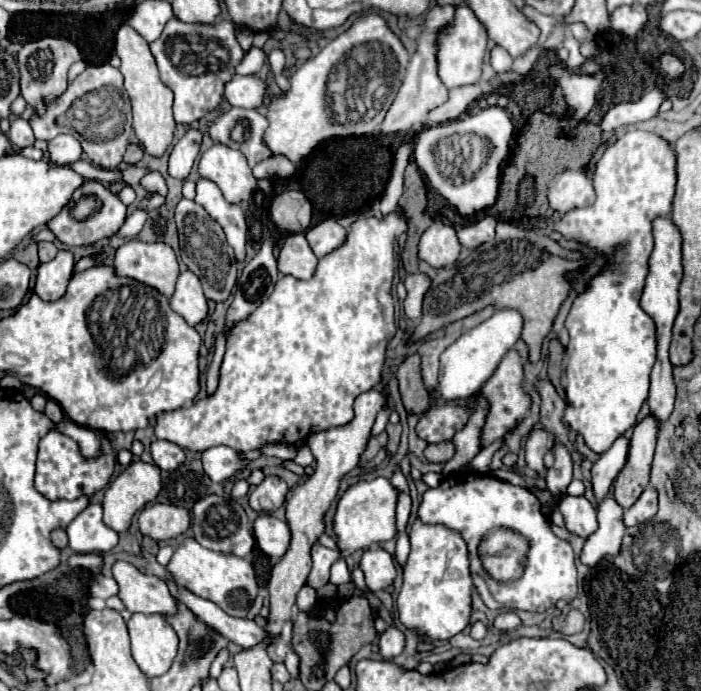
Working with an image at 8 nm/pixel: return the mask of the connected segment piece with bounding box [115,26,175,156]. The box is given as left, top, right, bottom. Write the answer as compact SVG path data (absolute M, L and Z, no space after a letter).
M121 26L117 32L117 42L115 42L115 52L121 58L121 74L125 78L125 90L131 98L133 106L133 130L143 146L145 152L151 156L161 156L167 146L173 140L175 132L175 120L171 114L171 104L173 104L173 94L171 90L161 82L157 74L157 64L155 58L149 50L149 44L143 36L139 36L133 28Z

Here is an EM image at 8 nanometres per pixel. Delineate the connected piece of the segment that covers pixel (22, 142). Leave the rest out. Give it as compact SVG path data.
M15 116L11 120L11 128L9 128L9 140L15 148L23 148L23 146L33 146L35 142L35 136L33 136L33 130L29 126L27 120Z

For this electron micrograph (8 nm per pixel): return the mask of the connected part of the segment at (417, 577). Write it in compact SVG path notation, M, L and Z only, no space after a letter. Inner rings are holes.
M415 520L409 530L411 552L403 570L403 586L397 596L399 618L405 626L415 628L419 636L429 640L449 640L457 632L461 632L469 624L471 614L471 576L469 576L469 560L467 560L467 546L463 538L441 524L423 524Z

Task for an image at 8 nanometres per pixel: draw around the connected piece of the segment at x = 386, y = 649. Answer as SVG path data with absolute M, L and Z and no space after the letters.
M389 626L381 636L379 636L379 652L383 654L385 660L391 660L395 656L399 656L405 648L405 634L401 630L397 630L395 626Z

